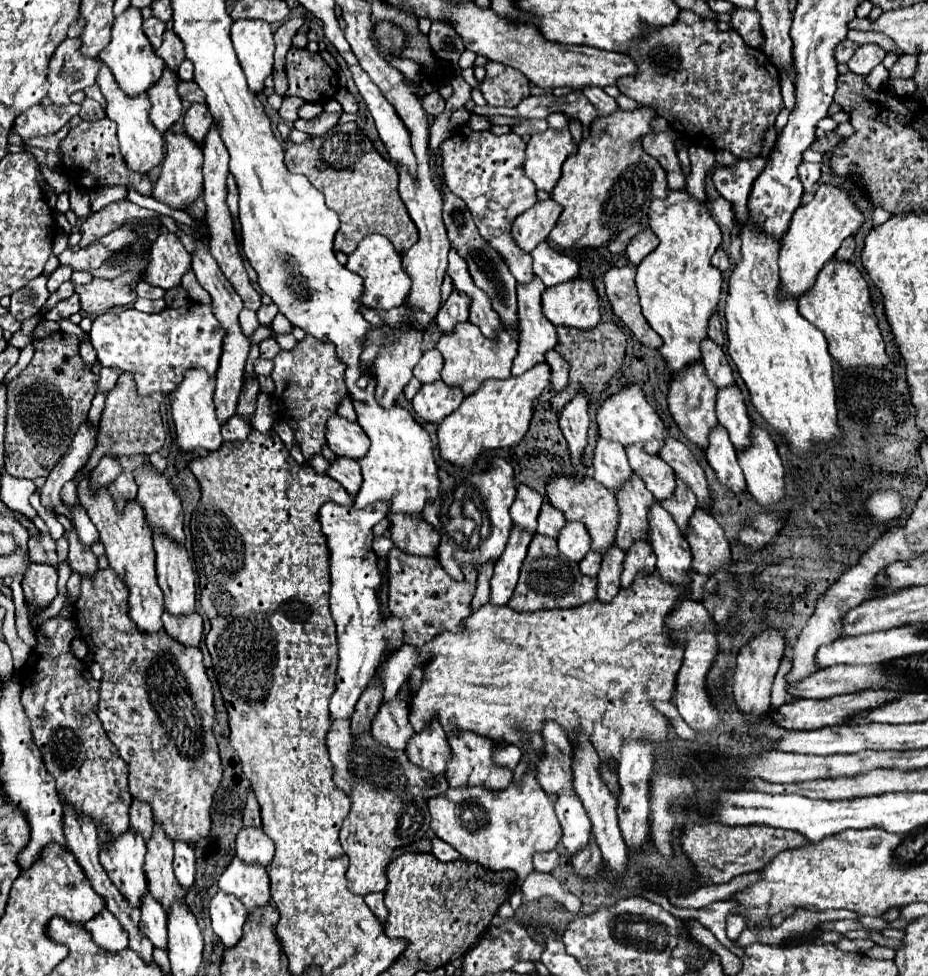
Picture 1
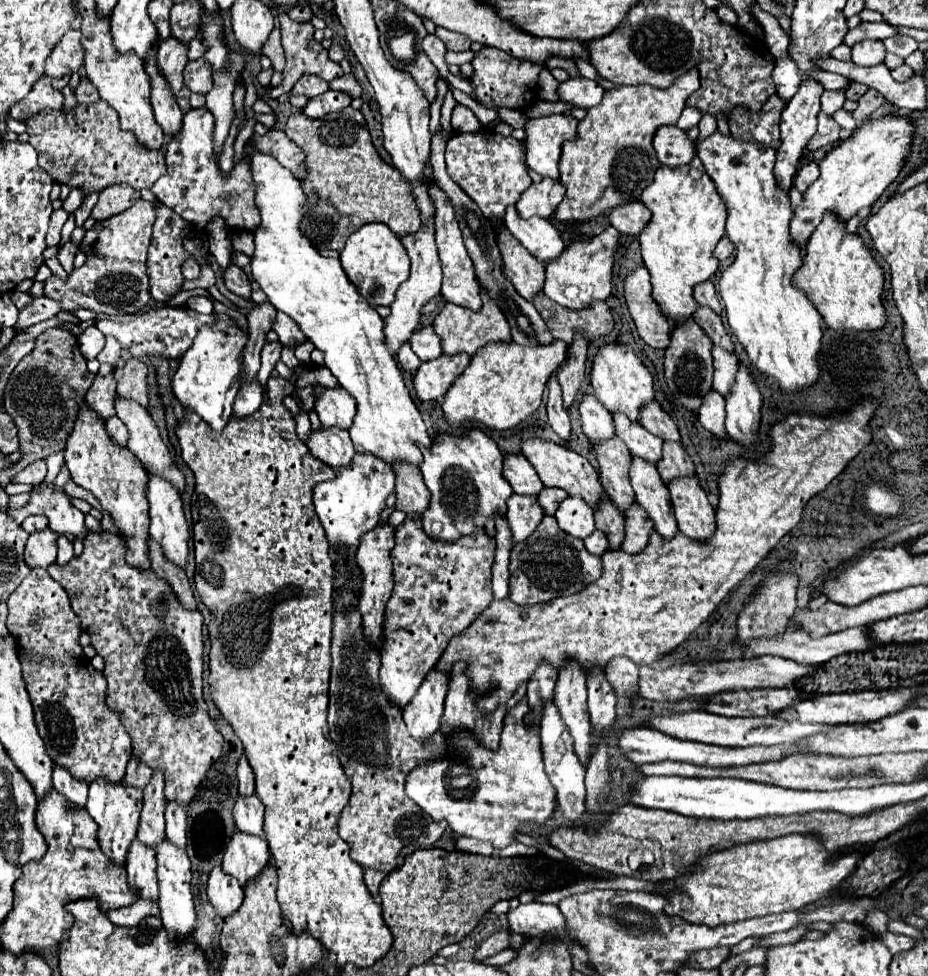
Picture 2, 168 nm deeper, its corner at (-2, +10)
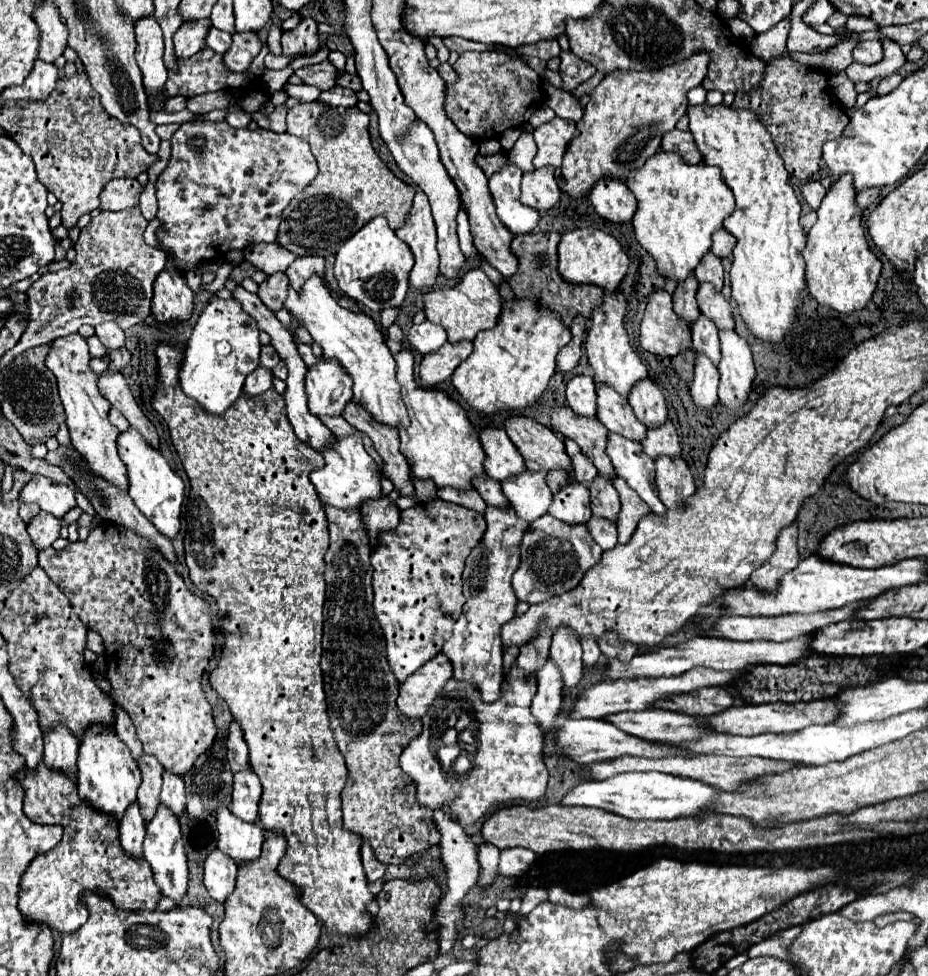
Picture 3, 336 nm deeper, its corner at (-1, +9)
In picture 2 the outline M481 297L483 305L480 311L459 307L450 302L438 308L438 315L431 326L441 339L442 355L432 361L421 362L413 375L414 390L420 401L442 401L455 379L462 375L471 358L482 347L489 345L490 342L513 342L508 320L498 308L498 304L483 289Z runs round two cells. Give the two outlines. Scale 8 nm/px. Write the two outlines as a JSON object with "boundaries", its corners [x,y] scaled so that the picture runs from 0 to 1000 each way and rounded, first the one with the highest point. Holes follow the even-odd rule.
{"boundaries":[[[[520,296],[518,304],[520,313],[517,319],[495,315],[485,309],[481,309],[472,316],[472,323],[469,324],[464,334],[475,347],[477,364],[487,365],[501,362],[509,367],[515,359],[527,353],[528,350],[553,350],[547,328],[537,316],[537,311]]],[[[501,362],[474,364],[466,370],[454,371],[445,384],[445,395],[453,411],[476,411],[490,388],[498,384],[508,367]]]]}

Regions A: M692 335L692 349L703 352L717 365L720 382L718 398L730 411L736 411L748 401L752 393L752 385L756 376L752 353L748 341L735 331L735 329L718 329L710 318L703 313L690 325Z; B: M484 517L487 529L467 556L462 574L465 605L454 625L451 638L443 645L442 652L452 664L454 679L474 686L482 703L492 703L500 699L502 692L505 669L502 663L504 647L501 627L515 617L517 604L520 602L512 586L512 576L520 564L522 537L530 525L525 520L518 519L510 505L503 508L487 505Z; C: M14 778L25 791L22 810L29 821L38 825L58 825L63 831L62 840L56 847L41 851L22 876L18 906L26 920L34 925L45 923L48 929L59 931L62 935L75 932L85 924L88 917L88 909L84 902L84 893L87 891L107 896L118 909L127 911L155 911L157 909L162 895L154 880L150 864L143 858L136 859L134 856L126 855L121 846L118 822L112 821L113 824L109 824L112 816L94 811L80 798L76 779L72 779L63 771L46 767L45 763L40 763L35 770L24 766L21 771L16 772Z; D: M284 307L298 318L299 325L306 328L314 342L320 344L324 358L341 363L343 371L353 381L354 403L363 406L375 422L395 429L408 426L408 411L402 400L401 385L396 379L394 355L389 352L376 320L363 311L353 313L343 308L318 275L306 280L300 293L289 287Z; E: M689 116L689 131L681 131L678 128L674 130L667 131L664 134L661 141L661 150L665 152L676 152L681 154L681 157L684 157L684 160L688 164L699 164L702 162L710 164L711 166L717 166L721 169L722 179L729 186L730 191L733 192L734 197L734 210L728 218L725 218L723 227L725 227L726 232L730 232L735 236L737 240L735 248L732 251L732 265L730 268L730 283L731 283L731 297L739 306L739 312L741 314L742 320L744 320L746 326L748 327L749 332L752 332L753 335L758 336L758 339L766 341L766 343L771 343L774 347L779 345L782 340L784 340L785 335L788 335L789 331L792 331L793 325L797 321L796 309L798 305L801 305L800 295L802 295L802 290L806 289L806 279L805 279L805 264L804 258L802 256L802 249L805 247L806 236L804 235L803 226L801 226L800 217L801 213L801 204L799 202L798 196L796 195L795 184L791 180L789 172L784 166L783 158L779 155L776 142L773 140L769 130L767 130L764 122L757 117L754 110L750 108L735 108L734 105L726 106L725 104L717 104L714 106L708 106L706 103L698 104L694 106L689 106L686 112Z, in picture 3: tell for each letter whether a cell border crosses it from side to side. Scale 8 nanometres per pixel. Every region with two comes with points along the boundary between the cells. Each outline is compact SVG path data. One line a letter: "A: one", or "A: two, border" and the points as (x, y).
A: two, border (718, 329), (720, 357), (715, 364)
B: one
C: one
D: one
E: two, border (690, 130), (690, 134), (702, 156), (702, 161)

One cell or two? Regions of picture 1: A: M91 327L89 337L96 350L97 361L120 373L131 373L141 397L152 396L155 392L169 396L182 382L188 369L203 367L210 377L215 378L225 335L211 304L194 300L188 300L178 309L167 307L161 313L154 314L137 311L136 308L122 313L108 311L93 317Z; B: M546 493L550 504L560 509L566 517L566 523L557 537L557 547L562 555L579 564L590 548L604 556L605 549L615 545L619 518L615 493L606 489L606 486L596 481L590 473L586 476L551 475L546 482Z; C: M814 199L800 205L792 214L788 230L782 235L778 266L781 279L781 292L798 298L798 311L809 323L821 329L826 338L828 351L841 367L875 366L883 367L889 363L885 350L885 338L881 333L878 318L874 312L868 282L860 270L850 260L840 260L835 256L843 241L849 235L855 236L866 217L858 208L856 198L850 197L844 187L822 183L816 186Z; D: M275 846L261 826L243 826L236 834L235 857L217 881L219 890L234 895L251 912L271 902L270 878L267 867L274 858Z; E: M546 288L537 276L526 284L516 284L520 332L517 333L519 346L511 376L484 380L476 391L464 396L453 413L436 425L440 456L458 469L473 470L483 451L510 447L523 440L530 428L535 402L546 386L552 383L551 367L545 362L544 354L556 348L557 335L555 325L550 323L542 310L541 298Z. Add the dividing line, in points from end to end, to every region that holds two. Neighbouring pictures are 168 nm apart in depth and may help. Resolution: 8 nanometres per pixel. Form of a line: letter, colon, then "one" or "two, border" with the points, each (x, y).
A: one
B: two, border (566, 520), (578, 520), (585, 526), (590, 537), (591, 547)
C: two, border (835, 256), (820, 269), (815, 276), (813, 285), (798, 298)
D: two, border (235, 856), (244, 861), (257, 862), (266, 867)
E: two, border (544, 362), (540, 361), (531, 368), (511, 376)

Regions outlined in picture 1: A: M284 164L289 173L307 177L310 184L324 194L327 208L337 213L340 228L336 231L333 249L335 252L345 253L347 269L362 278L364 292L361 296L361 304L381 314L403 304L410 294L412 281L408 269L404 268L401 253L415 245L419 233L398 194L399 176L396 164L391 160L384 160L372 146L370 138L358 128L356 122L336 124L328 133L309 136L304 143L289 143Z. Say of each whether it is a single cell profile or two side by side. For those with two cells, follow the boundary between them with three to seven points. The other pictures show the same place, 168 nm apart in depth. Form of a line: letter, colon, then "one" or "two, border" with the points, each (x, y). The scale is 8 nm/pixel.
A: two, border (400, 254), (382, 234), (373, 233), (368, 234), (348, 256)

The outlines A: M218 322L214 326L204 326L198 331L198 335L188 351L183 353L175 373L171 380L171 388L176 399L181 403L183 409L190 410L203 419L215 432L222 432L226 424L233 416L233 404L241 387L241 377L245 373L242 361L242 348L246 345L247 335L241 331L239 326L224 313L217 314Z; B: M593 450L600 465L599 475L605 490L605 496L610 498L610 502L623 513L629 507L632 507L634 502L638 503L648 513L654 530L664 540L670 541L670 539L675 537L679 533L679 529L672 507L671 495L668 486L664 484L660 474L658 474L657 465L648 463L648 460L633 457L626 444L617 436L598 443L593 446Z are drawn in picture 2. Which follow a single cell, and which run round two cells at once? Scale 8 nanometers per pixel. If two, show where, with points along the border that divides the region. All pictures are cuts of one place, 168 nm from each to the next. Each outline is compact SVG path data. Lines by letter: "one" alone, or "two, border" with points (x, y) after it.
A: one
B: two, border (633, 457), (628, 473), (635, 501)

